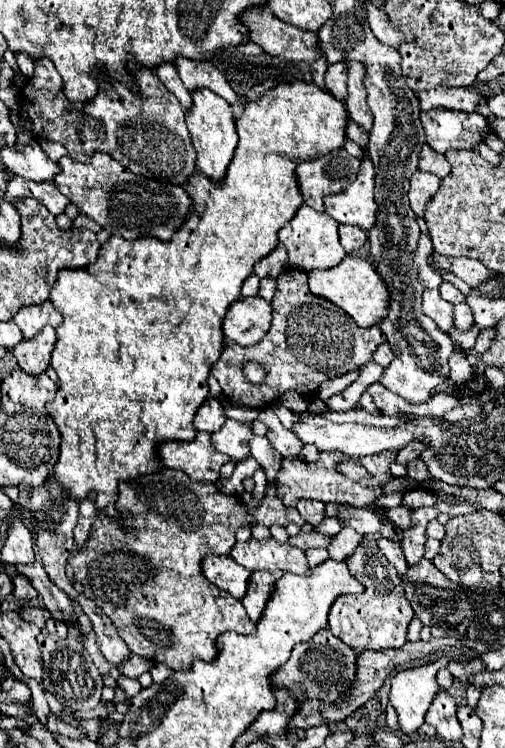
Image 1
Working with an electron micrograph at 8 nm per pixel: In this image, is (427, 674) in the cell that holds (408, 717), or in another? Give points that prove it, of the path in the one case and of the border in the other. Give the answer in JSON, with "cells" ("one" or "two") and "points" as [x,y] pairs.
{"cells":"one","points":[[407,709]]}

